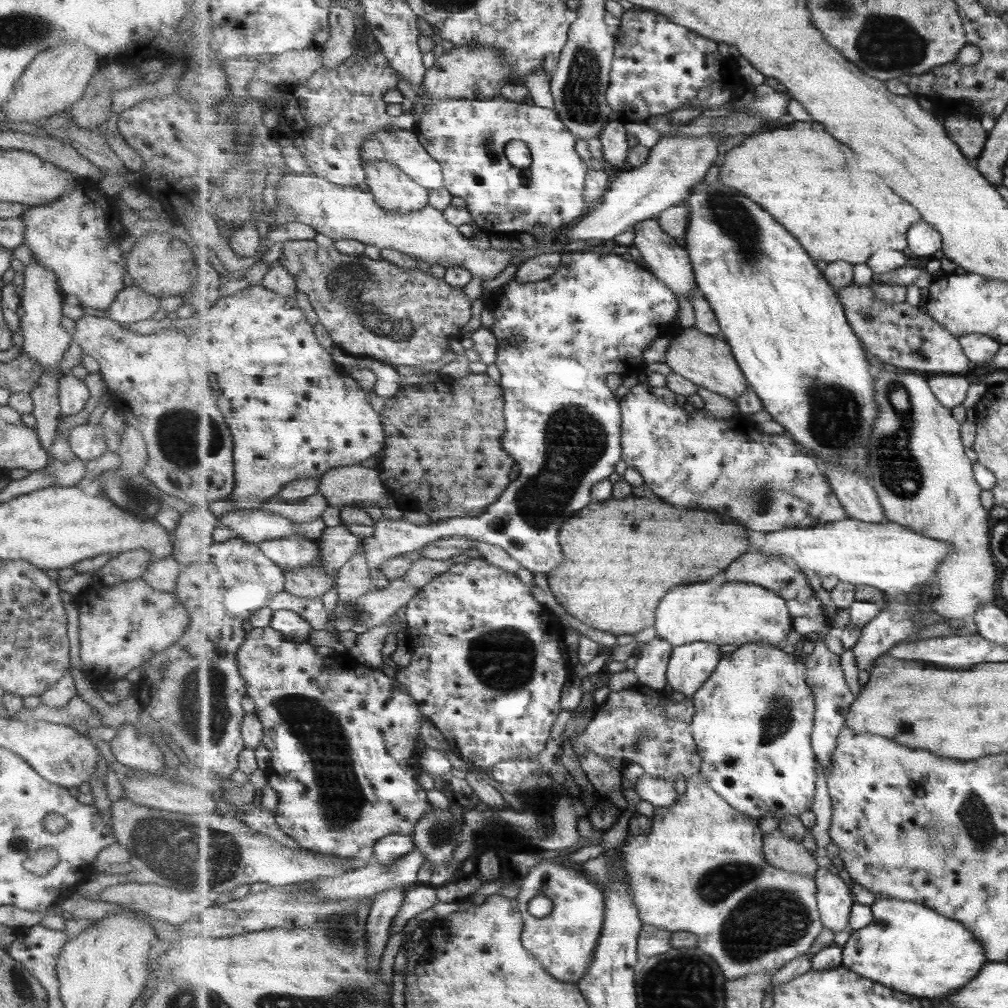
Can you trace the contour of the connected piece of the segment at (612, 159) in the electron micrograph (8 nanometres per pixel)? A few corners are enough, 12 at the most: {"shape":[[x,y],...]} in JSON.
{"shape":[[616,119],[599,138],[612,173],[628,161],[626,123]]}

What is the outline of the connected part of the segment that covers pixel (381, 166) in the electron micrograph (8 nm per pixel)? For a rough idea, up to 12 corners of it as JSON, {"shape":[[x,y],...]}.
{"shape":[[365,162],[370,192],[387,211],[411,213],[430,192],[396,164]]}

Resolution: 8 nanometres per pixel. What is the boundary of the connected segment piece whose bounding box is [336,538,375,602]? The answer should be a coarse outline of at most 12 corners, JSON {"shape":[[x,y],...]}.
{"shape":[[357,554],[340,568],[337,602],[353,602],[375,590],[365,556]]}

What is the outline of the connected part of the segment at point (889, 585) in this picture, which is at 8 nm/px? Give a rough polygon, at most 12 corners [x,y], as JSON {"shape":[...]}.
{"shape":[[847,517],[764,533],[803,573],[907,593],[950,544]]}

